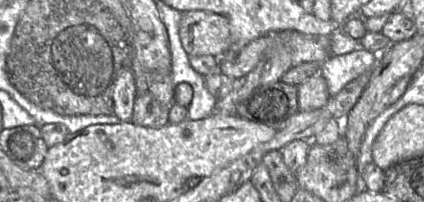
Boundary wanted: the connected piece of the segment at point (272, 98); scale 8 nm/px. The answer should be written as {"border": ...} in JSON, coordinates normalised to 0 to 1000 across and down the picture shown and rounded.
{"border":[[[656,401],[606,431],[559,520],[554,569],[656,649],[705,550],[703,431]]]}

